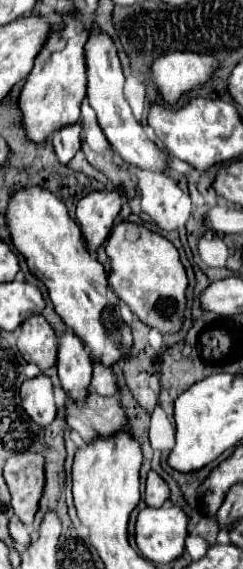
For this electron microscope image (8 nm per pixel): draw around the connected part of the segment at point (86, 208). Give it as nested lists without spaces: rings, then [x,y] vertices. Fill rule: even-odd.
[[[110,185],[104,191],[90,193],[78,201],[76,217],[90,251],[96,251],[108,237],[124,201],[126,193],[120,187],[110,189]]]

